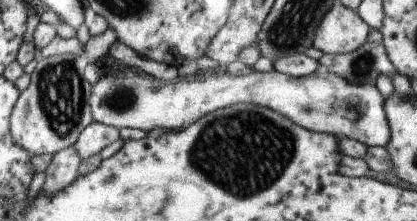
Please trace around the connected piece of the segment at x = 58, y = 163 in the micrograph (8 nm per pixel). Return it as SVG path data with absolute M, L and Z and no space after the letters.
M74 145L55 153L52 162L45 171L46 178L40 192L52 196L66 186L70 186L79 176L79 165L82 158L78 156Z

